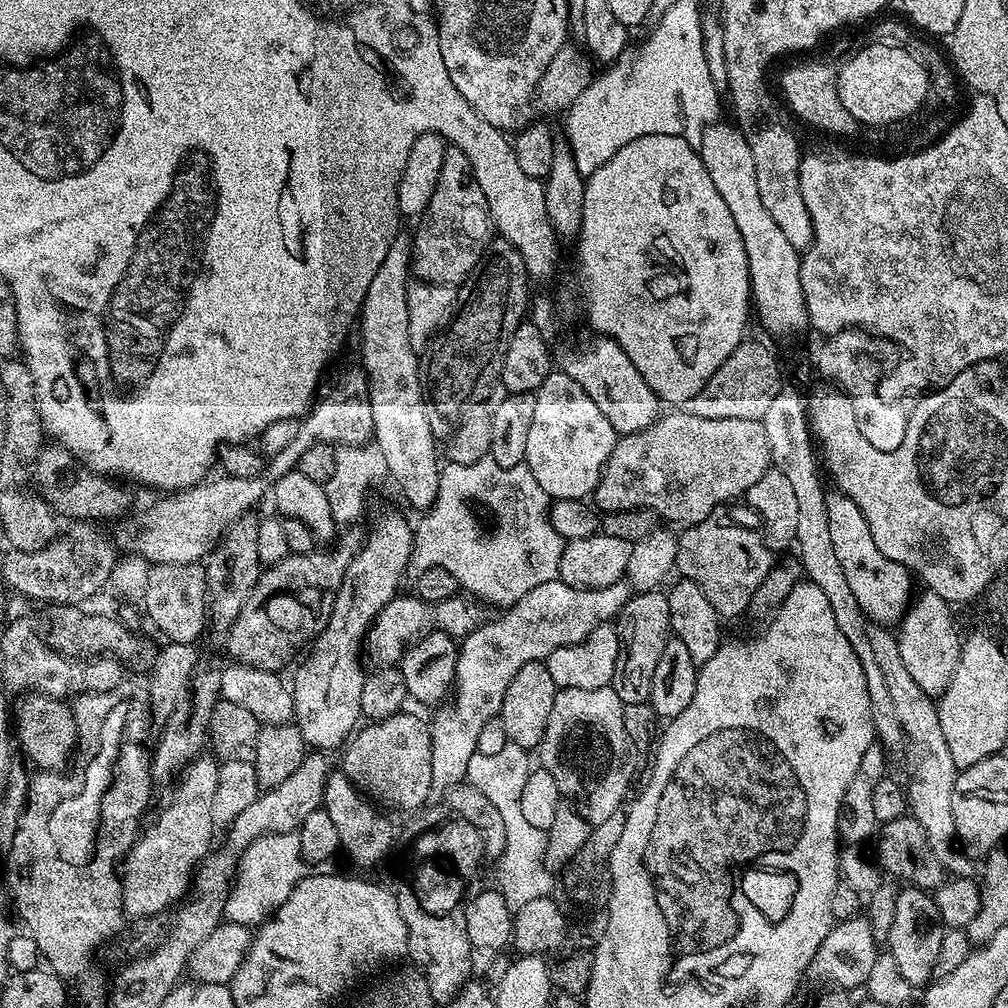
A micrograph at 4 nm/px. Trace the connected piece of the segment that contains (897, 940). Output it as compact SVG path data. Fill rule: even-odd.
M911 886L901 887L897 891L894 926L890 926L886 947L894 962L898 962L898 971L906 982L924 986L933 979L934 962L938 962L938 949L942 946L945 931L946 925L940 918L935 895Z

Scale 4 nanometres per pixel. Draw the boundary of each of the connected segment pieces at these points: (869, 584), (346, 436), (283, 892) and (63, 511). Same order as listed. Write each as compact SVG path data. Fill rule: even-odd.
M832 490L827 493L825 502L829 514L827 525L831 535L831 545L843 573L846 574L850 594L854 594L855 601L871 623L885 626L899 625L902 617L908 612L908 605L914 599L912 573L906 566L898 562L890 562L890 558L886 558L882 550L878 550L878 546L874 543L874 534L870 534L870 522L866 522L862 510L858 510L858 506L850 502L850 498Z
M363 369L348 371L334 386L334 388L320 401L309 409L309 412L300 420L299 428L294 438L285 449L269 457L259 476L260 483L267 489L272 489L282 478L299 467L302 455L306 450L320 443L335 445L360 446L373 439L372 407L368 398L368 379Z
M268 832L260 836L240 853L224 916L233 924L263 924L273 912L279 910L286 898L290 898L305 875L306 861L300 852L300 838L296 832Z
M57 444L41 447L39 455L31 463L32 478L48 507L57 517L68 522L104 522L115 516L124 516L132 504L132 496L123 483L98 472L91 472L80 461L74 459L70 452Z

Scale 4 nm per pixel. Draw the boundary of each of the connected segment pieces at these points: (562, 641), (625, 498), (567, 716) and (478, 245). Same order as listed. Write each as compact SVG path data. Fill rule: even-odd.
M557 578L534 587L512 607L505 607L497 620L481 623L479 628L463 637L458 644L450 702L437 707L436 717L430 720L433 789L447 790L465 779L467 763L479 746L479 736L486 732L491 720L499 717L506 686L510 686L514 674L518 674L526 662L547 661L554 650L582 642L590 630L615 621L629 595L629 585L624 582L601 588L575 588Z
M668 410L646 430L640 430L629 436L620 436L617 439L610 458L604 463L604 469L594 493L594 504L604 514L625 512L635 508L647 508L648 511L657 513L661 521L673 520L674 523L680 524L679 526L697 524L709 519L715 513L712 511L719 504L724 504L727 500L736 500L739 496L741 499L750 490L750 486L754 486L754 482L758 482L758 478L762 478L762 474L766 474L772 467L770 443L769 439L766 438L762 420L751 420L750 418L698 418L698 414L687 410Z
M611 686L598 690L561 688L554 698L550 718L538 749L539 763L558 782L561 797L568 796L580 815L591 825L621 811L628 783L632 780L634 757L628 747L626 725L622 723L624 704Z
M455 146L446 150L446 158L442 158L442 174L438 174L438 186L434 186L434 194L430 197L430 206L418 218L420 224L412 236L412 268L425 284L451 284L459 286L465 278L475 270L482 258L488 241L493 239L494 225L488 213L486 194L482 194L482 186L478 186L478 178L474 178L474 170L470 166L470 158L462 154Z

